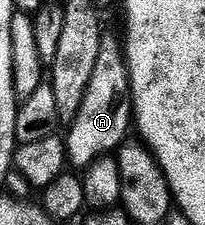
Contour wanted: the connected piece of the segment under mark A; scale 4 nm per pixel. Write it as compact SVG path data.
M111 34L104 35L101 50L97 54L97 66L93 66L93 78L89 78L89 90L85 90L85 102L81 102L81 110L77 110L77 118L69 125L65 143L70 167L75 170L86 170L94 160L114 153L124 140L128 139L127 127L133 124L133 108L129 101L131 94L131 69L127 66L127 54L124 45Z

